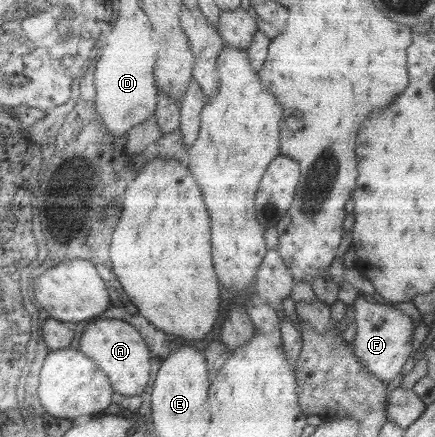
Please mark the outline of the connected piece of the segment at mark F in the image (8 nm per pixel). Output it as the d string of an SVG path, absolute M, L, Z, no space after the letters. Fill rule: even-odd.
M359 294L355 297L352 306L355 338L351 343L351 351L367 372L387 385L393 377L397 376L405 360L414 353L411 345L413 322L409 316L387 305L387 302L385 304L367 302Z

